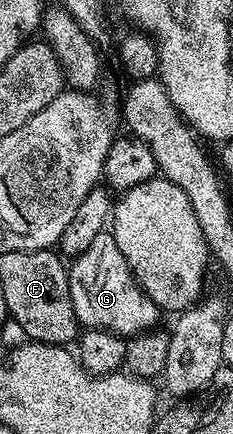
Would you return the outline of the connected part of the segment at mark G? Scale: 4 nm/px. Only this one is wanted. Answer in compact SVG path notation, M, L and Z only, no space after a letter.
M111 232L100 233L82 255L74 258L68 269L68 282L77 322L89 329L108 329L129 339L143 330L155 330L156 320L162 317L161 309L144 293L126 259L122 259Z

